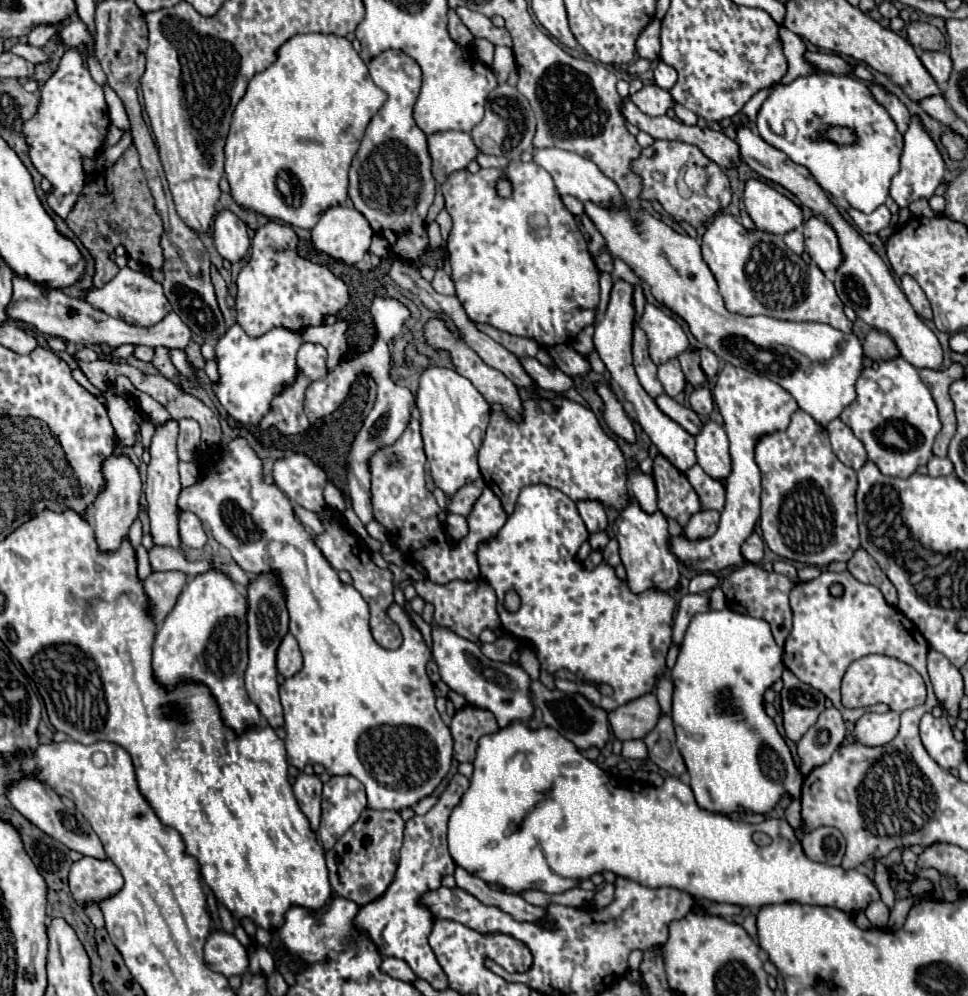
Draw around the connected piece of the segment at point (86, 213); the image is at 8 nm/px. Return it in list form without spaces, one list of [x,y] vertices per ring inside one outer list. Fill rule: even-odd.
[[[130,146],[114,166],[94,174],[92,182],[86,182],[78,202],[66,218],[70,230],[82,240],[82,244],[92,252],[96,260],[96,276],[94,286],[102,286],[110,280],[110,258],[108,254],[116,248],[116,244],[126,246],[128,256],[138,260],[144,266],[152,268],[152,278],[160,282],[160,264],[162,264],[162,220],[156,212],[152,192],[146,184],[144,170],[138,160],[138,152]]]

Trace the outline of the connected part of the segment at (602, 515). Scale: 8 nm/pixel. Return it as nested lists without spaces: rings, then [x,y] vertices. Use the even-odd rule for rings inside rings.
[[[582,500],[576,506],[578,506],[578,512],[580,512],[580,516],[582,516],[582,520],[584,520],[590,534],[606,530],[606,512],[604,512],[600,502]]]

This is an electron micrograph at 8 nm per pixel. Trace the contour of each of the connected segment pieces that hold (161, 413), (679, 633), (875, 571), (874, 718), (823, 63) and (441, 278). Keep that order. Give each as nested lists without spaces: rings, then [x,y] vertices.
[[[136,390],[136,392],[134,392],[134,398],[136,398],[138,408],[142,408],[142,410],[150,416],[150,420],[152,420],[154,424],[166,424],[168,420],[174,420],[174,418],[168,414],[168,410],[164,410],[164,406],[160,406],[152,396]]]
[[[686,594],[680,604],[678,604],[678,612],[676,612],[676,620],[674,620],[674,638],[672,642],[674,644],[682,644],[682,638],[684,638],[684,632],[692,620],[694,614],[698,612],[708,612],[710,606],[708,606],[708,596],[704,594]]]
[[[862,548],[856,550],[856,554],[848,560],[848,570],[852,572],[852,576],[864,584],[872,584],[876,588],[880,588],[880,592],[884,594],[886,602],[896,606],[898,604],[898,596],[896,596],[896,588],[892,586],[892,582],[884,576],[884,572],[880,570],[880,566],[876,564],[876,560]]]
[[[894,712],[886,714],[864,714],[854,728],[854,738],[864,746],[882,746],[888,744],[900,726],[900,716]]]
[[[806,52],[804,54],[804,60],[814,66],[816,70],[820,72],[830,72],[830,74],[850,74],[852,66],[842,58],[842,56],[836,56],[836,54],[830,54],[830,52]]]
[[[436,270],[434,280],[432,280],[430,284],[432,284],[432,288],[434,288],[438,294],[446,294],[446,296],[452,296],[452,294],[454,294],[454,282],[444,270]]]

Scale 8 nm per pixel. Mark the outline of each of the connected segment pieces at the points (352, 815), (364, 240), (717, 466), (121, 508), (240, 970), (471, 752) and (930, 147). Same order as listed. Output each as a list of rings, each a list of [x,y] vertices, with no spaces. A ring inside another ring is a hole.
[[[332,776],[323,785],[321,808],[318,840],[324,850],[332,850],[366,808],[364,786],[354,776]]]
[[[334,206],[334,208],[328,208],[318,220],[318,224],[312,228],[312,246],[316,252],[328,254],[334,260],[340,260],[344,264],[356,264],[368,252],[372,236],[374,232],[370,224],[358,210],[346,208],[346,206]]]
[[[714,420],[704,422],[702,430],[696,434],[696,458],[702,470],[716,480],[724,480],[730,474],[728,436]]]
[[[110,456],[104,462],[104,478],[106,486],[96,502],[88,506],[88,522],[94,526],[96,542],[102,552],[116,552],[122,542],[128,538],[130,526],[138,518],[140,512],[140,496],[142,496],[142,482],[138,468],[126,456]]]
[[[212,930],[204,946],[204,952],[206,964],[214,972],[224,974],[226,978],[234,974],[244,974],[248,970],[248,952],[232,934]]]
[[[466,704],[452,718],[450,730],[454,736],[454,756],[458,758],[458,762],[474,762],[476,750],[478,750],[478,740],[484,734],[498,732],[500,728],[498,728],[492,712]]]
[[[912,118],[906,134],[904,134],[904,152],[900,156],[900,172],[892,178],[892,186],[890,186],[890,196],[892,200],[900,206],[906,208],[910,202],[920,200],[920,198],[930,198],[934,194],[934,190],[938,188],[938,184],[944,178],[944,160],[936,148],[936,144],[932,142],[932,138],[926,134],[926,130],[922,128],[918,118]]]

